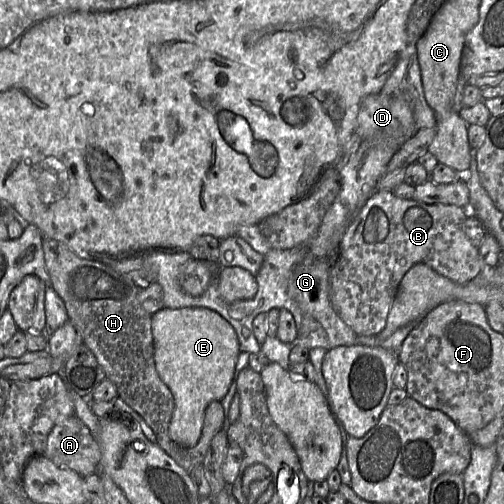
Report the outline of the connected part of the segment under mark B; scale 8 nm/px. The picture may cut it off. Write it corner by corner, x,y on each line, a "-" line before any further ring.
376,190
347,227
339,245
339,255
330,271
330,300
340,318
357,335
379,334
385,327
399,283
417,263
424,263
455,283
474,279
485,268
474,246
464,232
468,208
446,204
426,204
415,199
402,199
393,191

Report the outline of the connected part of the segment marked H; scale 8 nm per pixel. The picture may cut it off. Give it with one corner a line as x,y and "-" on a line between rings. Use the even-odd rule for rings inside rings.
43,236
42,248
51,285
65,304
68,320
79,330
83,343
95,355
106,378
115,384
118,397
143,418
153,431
156,443
185,471
203,464
212,438
223,427
223,405
221,401
212,401
207,406
201,437
195,446
184,447
171,439
169,425
174,398
156,369
152,314
138,301
140,287
110,265
81,258
55,239

